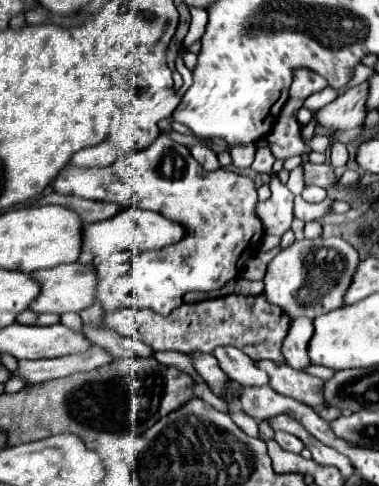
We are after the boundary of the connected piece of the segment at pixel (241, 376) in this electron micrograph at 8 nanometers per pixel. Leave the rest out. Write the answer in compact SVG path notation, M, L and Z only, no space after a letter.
M235 347L215 349L213 353L221 365L221 369L229 375L231 381L239 383L241 387L263 387L269 385L269 377L265 371L257 367L257 363L247 357L243 351Z

